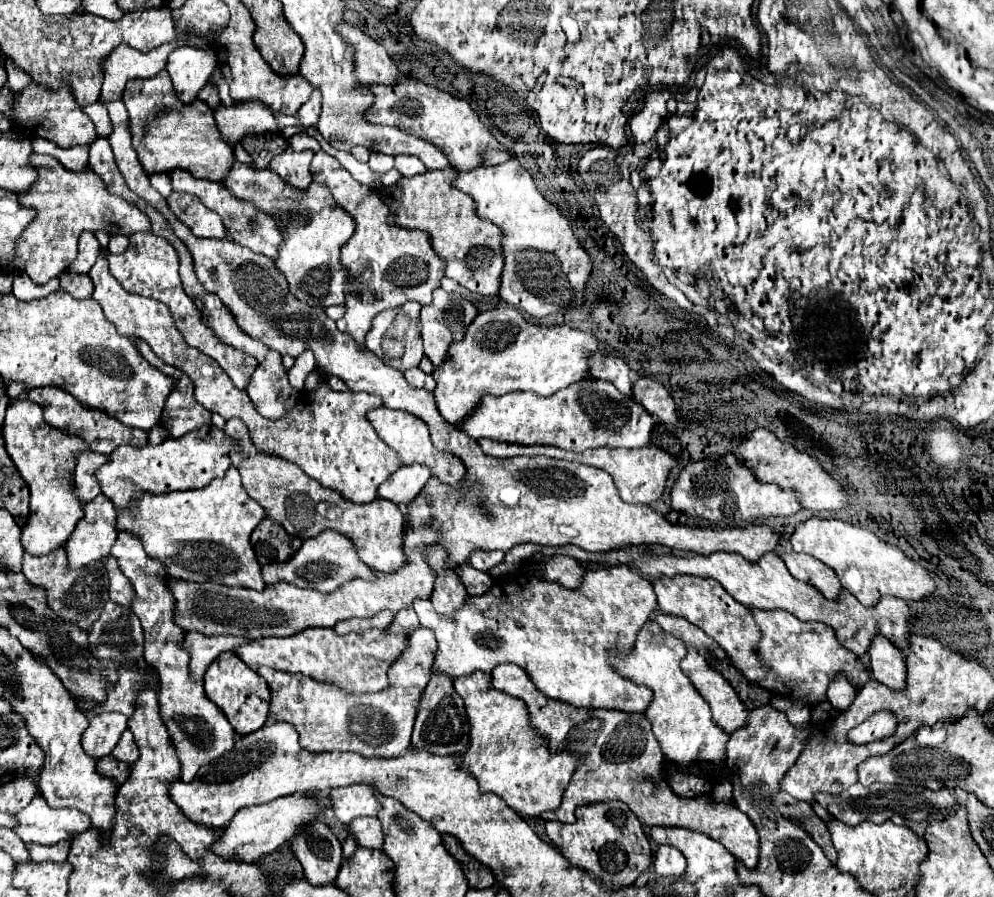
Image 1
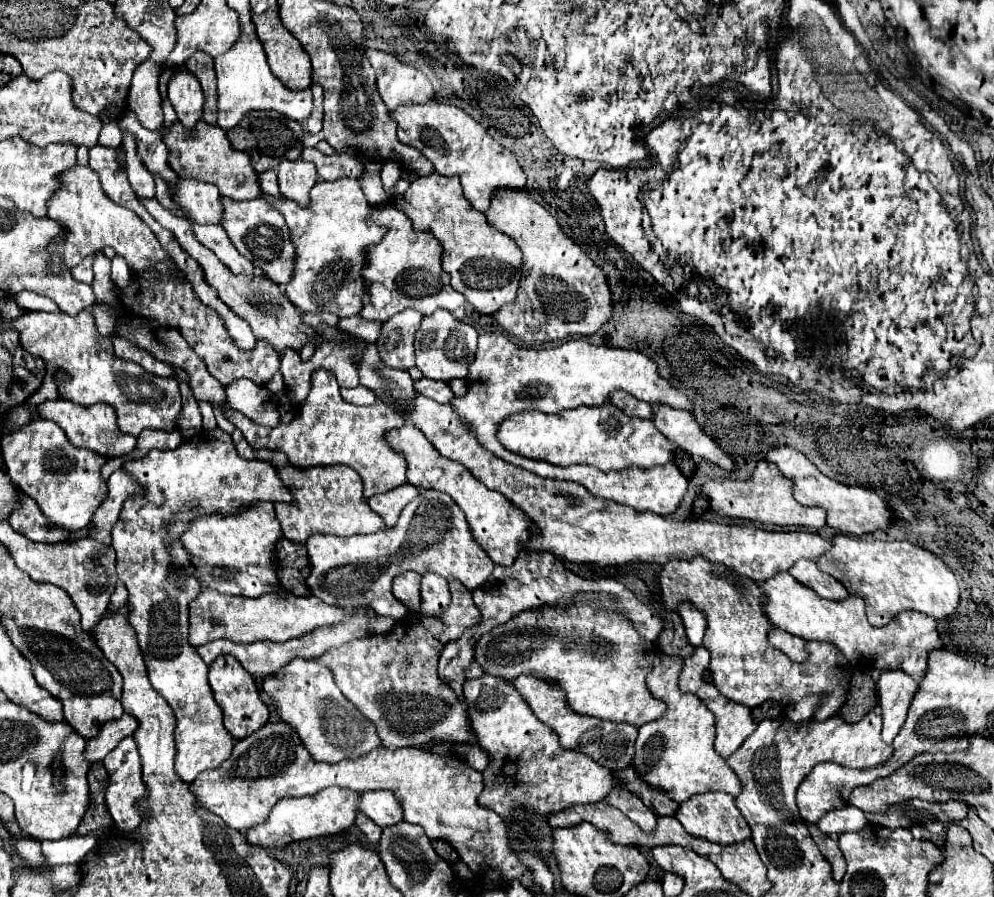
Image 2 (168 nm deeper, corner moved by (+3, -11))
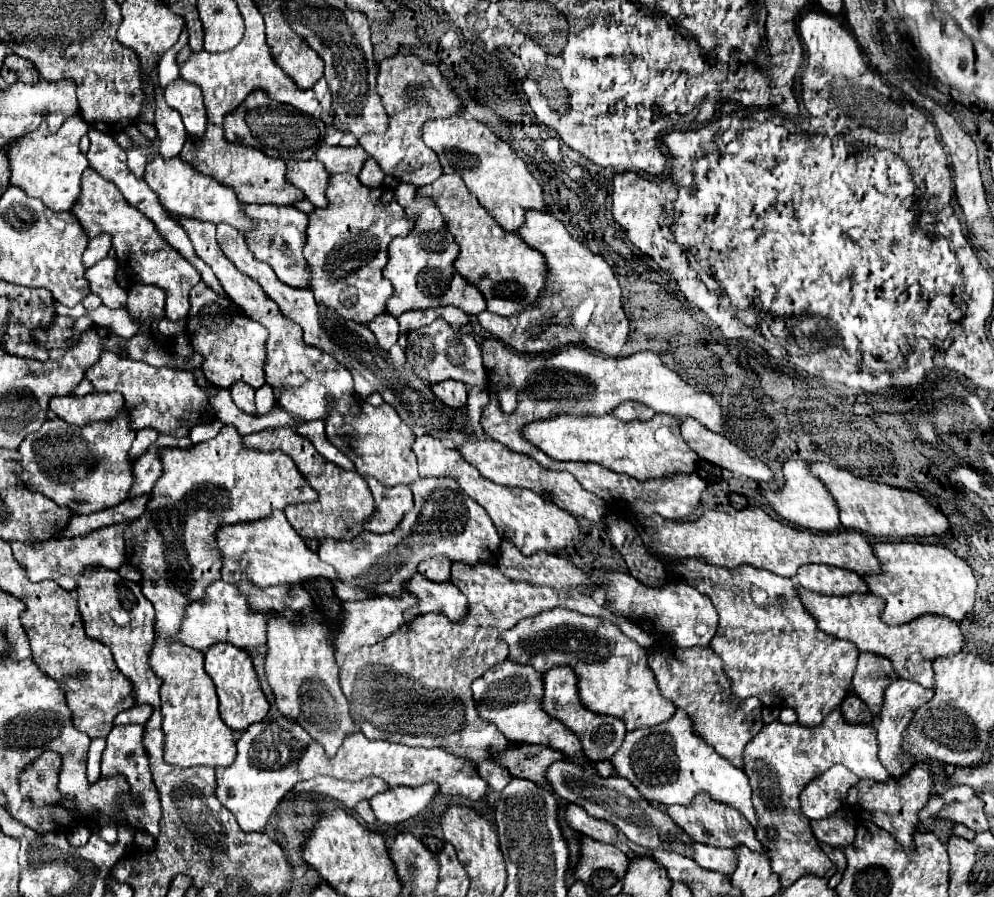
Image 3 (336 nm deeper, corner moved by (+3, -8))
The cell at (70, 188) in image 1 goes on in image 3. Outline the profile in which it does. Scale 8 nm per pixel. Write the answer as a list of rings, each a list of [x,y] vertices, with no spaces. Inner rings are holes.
[[[88,168],[82,176],[82,194],[72,208],[72,214],[78,216],[90,238],[106,232],[112,236],[112,244],[116,250],[116,258],[124,274],[132,282],[154,284],[166,290],[166,318],[178,322],[188,316],[188,294],[202,280],[198,270],[174,250],[156,230],[154,222],[150,222],[138,208],[130,206],[118,186],[114,182],[102,178],[94,168]]]

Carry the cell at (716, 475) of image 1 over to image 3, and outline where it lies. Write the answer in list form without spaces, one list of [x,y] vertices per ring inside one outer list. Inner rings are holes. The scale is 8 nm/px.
[[[804,460],[786,462],[784,476],[786,476],[786,486],[782,490],[764,492],[770,506],[774,508],[774,512],[778,512],[780,516],[784,516],[786,520],[790,520],[796,526],[816,530],[816,532],[834,532],[842,526],[840,516],[838,516],[838,506],[836,506],[832,494],[826,490],[824,482],[820,478],[816,478],[814,474],[810,474],[810,462],[804,462]]]

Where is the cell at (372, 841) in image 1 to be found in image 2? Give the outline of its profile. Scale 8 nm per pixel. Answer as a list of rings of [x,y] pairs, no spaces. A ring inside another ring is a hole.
[[[360,813],[356,815],[356,821],[354,821],[354,825],[368,837],[368,841],[370,843],[378,843],[378,839],[380,839],[380,833],[382,833],[382,829],[378,827],[378,825],[374,825],[368,817],[362,817]]]

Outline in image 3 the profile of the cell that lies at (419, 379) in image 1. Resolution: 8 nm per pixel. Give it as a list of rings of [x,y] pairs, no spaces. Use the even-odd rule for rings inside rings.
[[[446,380],[440,382],[438,386],[432,386],[434,394],[452,408],[460,408],[466,404],[466,396],[468,396],[468,386],[462,382],[454,382],[454,380]]]

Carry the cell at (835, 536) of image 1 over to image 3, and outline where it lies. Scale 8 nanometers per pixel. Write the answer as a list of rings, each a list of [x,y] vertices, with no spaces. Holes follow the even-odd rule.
[[[880,542],[874,544],[878,560],[884,566],[882,574],[864,578],[872,594],[886,600],[882,620],[890,626],[900,626],[912,622],[924,614],[946,616],[954,622],[962,622],[976,602],[976,576],[972,568],[940,544],[920,544],[920,542]]]

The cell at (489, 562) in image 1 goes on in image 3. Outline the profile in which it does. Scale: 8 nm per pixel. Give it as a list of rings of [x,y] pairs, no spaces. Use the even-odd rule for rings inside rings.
[[[426,434],[418,436],[412,450],[418,456],[418,466],[420,466],[422,478],[428,478],[428,476],[454,478],[468,496],[474,496],[474,500],[478,500],[478,504],[482,504],[482,508],[486,508],[486,512],[498,526],[500,538],[514,542],[518,546],[518,550],[522,550],[522,554],[536,554],[540,550],[556,552],[556,550],[586,542],[586,534],[582,532],[576,516],[558,508],[554,502],[542,498],[540,494],[534,494],[532,490],[494,484],[492,480],[484,478],[478,470],[474,470],[474,466],[468,464],[458,454],[458,450],[446,448],[438,438],[430,438]]]

